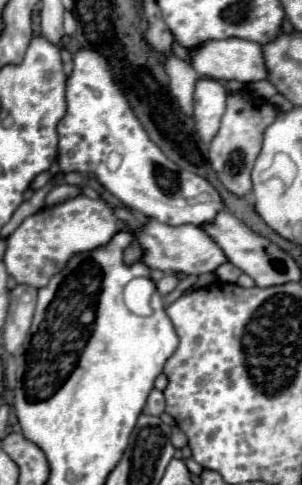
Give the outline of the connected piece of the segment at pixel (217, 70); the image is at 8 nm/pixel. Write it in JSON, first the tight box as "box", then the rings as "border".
{"box":[190,39,268,83],"border":[[[222,39],[222,41],[206,41],[196,51],[190,51],[192,67],[198,75],[218,79],[218,81],[240,81],[240,83],[254,83],[268,77],[268,69],[262,57],[262,45],[252,43],[246,39]]]}

